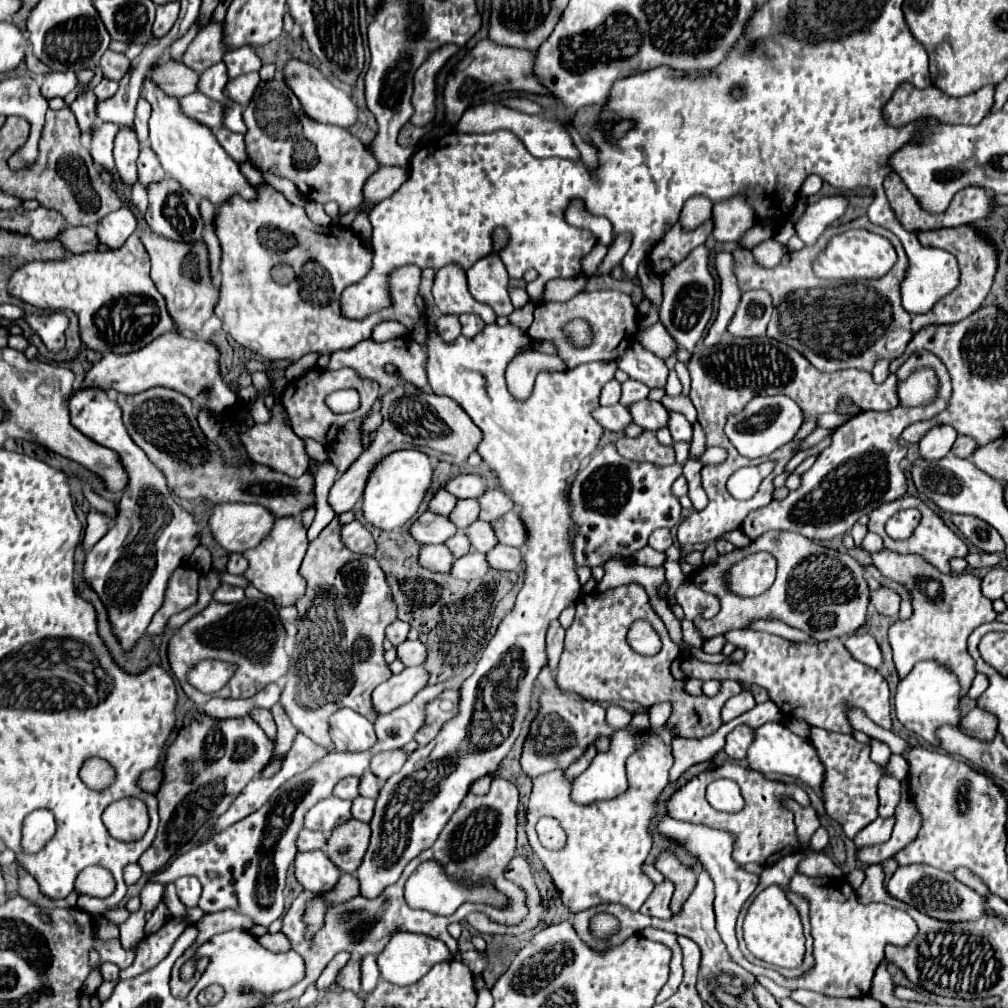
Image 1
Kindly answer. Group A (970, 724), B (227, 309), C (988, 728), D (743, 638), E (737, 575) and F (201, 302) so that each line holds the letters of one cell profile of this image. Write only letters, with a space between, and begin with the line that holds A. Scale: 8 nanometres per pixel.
A C
B
D
E
F

